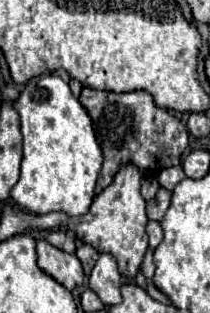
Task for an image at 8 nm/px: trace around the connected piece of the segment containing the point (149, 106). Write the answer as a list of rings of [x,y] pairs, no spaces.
[[[84,87],[80,93],[80,103],[90,113],[98,143],[104,151],[104,163],[98,177],[96,193],[100,193],[112,183],[114,173],[124,163],[136,163],[150,175],[154,175],[162,167],[180,165],[180,157],[188,147],[188,129],[166,109],[156,107],[150,93],[146,91],[112,93]]]

